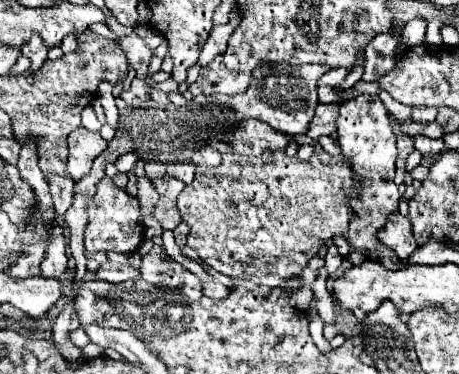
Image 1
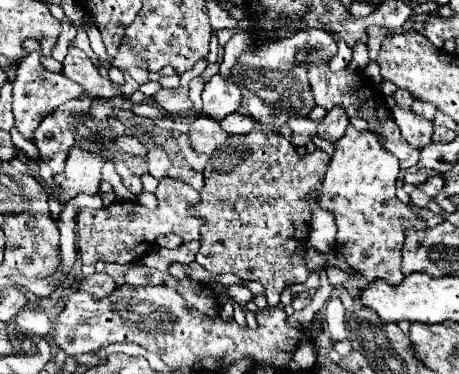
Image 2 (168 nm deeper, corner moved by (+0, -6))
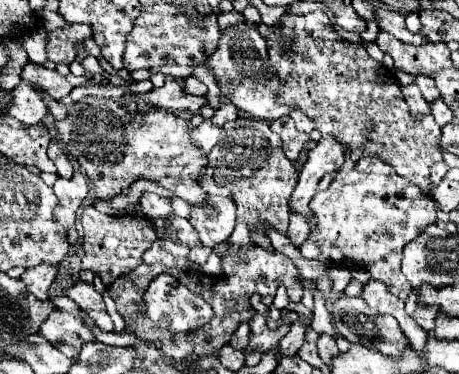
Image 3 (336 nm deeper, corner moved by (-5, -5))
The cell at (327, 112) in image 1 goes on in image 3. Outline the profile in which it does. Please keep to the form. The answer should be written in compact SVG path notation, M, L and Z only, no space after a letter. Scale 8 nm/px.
M283 116L283 118L275 120L275 122L271 122L271 130L275 134L279 134L285 156L291 162L295 162L297 160L297 154L303 150L303 146L307 144L309 136L303 134L303 132L297 132L297 128L295 128L295 124L293 124L293 120L289 116Z

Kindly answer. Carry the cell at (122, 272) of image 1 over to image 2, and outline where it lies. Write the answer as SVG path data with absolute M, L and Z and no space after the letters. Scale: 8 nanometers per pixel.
M102 271L102 273L94 273L94 275L86 277L78 285L78 289L88 291L88 293L92 293L96 297L106 297L106 295L110 295L116 289L116 281L106 271Z

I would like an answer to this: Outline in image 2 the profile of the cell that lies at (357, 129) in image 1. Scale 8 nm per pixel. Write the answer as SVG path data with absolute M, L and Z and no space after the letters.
M348 125L344 137L340 137L334 147L336 151L328 163L318 201L322 209L328 209L336 217L335 250L344 256L351 268L360 273L372 272L369 283L386 279L386 283L398 285L404 279L400 271L404 233L408 229L426 229L426 225L394 195L400 163L386 151L378 133L356 131L352 125Z

